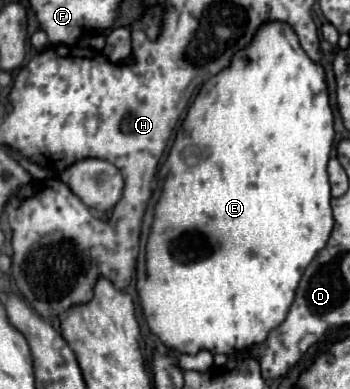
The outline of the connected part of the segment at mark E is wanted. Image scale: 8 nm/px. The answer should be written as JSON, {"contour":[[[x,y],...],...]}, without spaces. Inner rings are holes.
{"contour":[[[268,21],[262,27],[258,27],[252,41],[236,51],[232,55],[232,61],[226,69],[210,77],[202,89],[198,91],[194,103],[190,105],[186,119],[182,123],[184,129],[190,129],[190,137],[178,137],[174,141],[172,151],[172,177],[164,177],[162,195],[156,203],[154,213],[154,225],[146,243],[146,279],[138,281],[138,295],[142,301],[142,311],[146,315],[146,323],[150,331],[170,349],[178,353],[198,353],[200,349],[206,349],[210,353],[236,353],[244,351],[250,345],[266,341],[268,333],[278,327],[286,313],[288,305],[292,305],[292,297],[296,291],[296,285],[304,273],[304,269],[310,265],[312,257],[326,245],[330,231],[334,227],[332,209],[330,209],[330,183],[328,183],[328,159],[334,143],[334,113],[328,99],[328,85],[324,77],[324,67],[316,61],[312,61],[306,51],[300,47],[296,31],[282,21]],[[190,149],[200,149],[200,161],[194,165],[186,163],[190,157]]]}

